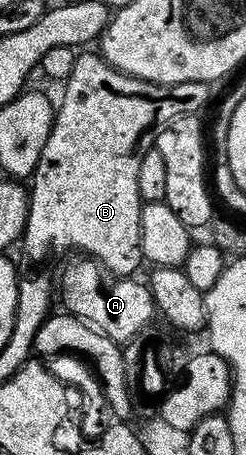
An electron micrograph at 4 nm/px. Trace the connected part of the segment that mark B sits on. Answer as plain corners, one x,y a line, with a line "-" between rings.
99,53
93,55
78,54
75,61
75,69
71,69
69,78
64,80
63,87
65,92
61,95
61,103
56,108
53,116
53,128
49,134
47,145
43,145
43,153
39,169
34,171
31,176
31,186
29,192
29,212
27,213
27,221
25,222
25,230
23,232
23,243
29,247
42,247
43,250
49,251
54,247
57,251
81,251
82,256
97,260
106,271
117,277
129,277
134,274
133,270
137,266
142,266
141,257
141,208
143,206
139,197
139,165
143,162
143,153
147,153
157,142
157,134
165,128
167,123
180,119
182,115
192,115
200,112
200,107
209,99
208,83
196,83
195,81
187,81
186,83
152,83
146,79
140,79
134,75
128,75
122,71
116,71
112,65
105,62
105,58

